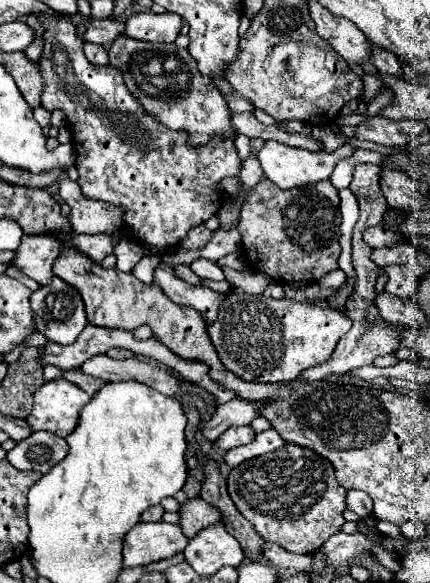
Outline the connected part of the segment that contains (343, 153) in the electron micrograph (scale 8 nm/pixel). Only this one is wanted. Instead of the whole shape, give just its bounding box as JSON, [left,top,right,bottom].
[257,142,353,190]

